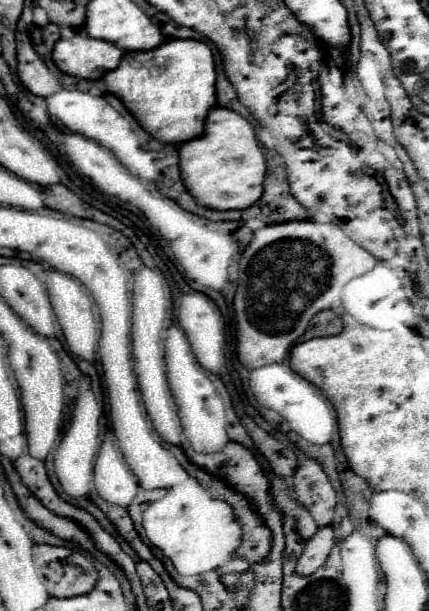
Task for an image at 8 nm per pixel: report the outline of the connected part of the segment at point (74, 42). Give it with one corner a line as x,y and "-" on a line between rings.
76,33
70,39
56,41
52,61
68,75
80,79
102,79
104,73
120,65
122,55
124,51
108,41
92,39
86,33

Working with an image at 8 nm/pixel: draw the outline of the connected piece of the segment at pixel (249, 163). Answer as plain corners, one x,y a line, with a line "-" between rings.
212,107
204,123
204,135
184,141
178,149
180,173
186,189
198,205
208,209
248,209
262,197
262,183
266,175
266,159
256,141
254,127
238,113

